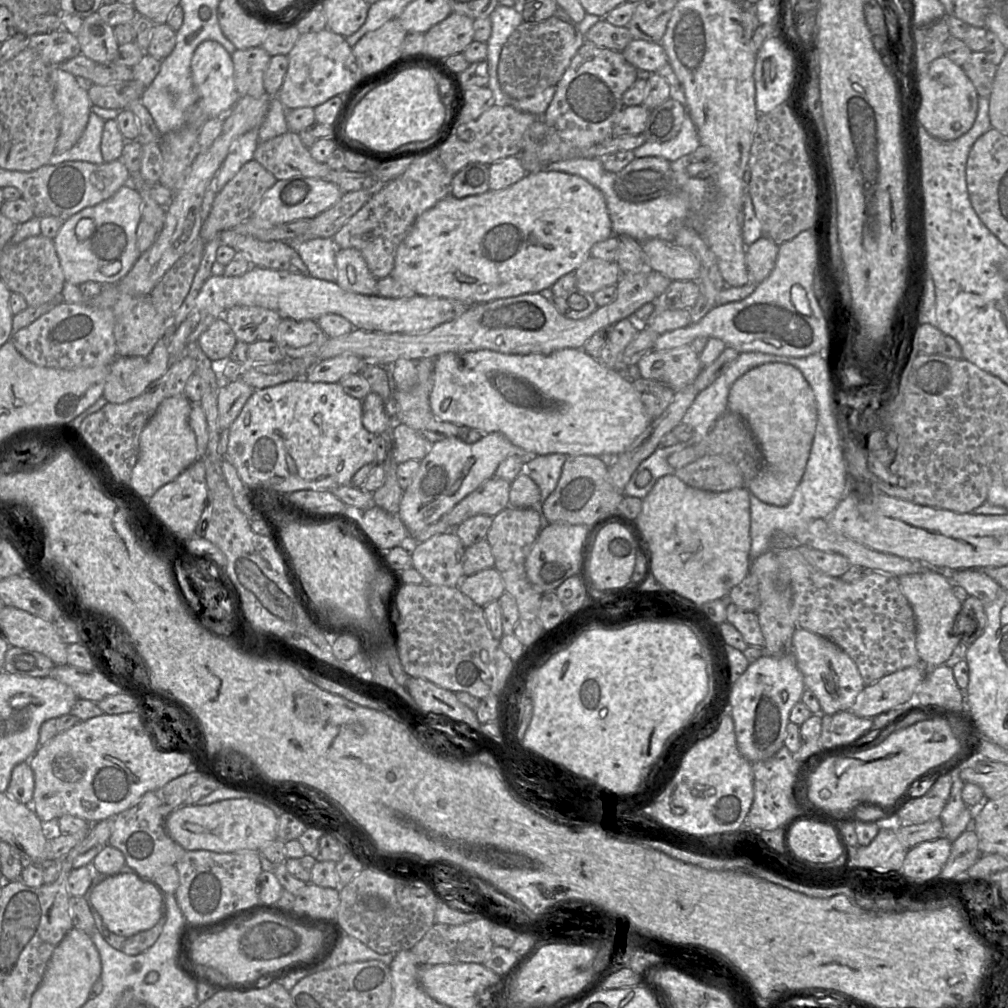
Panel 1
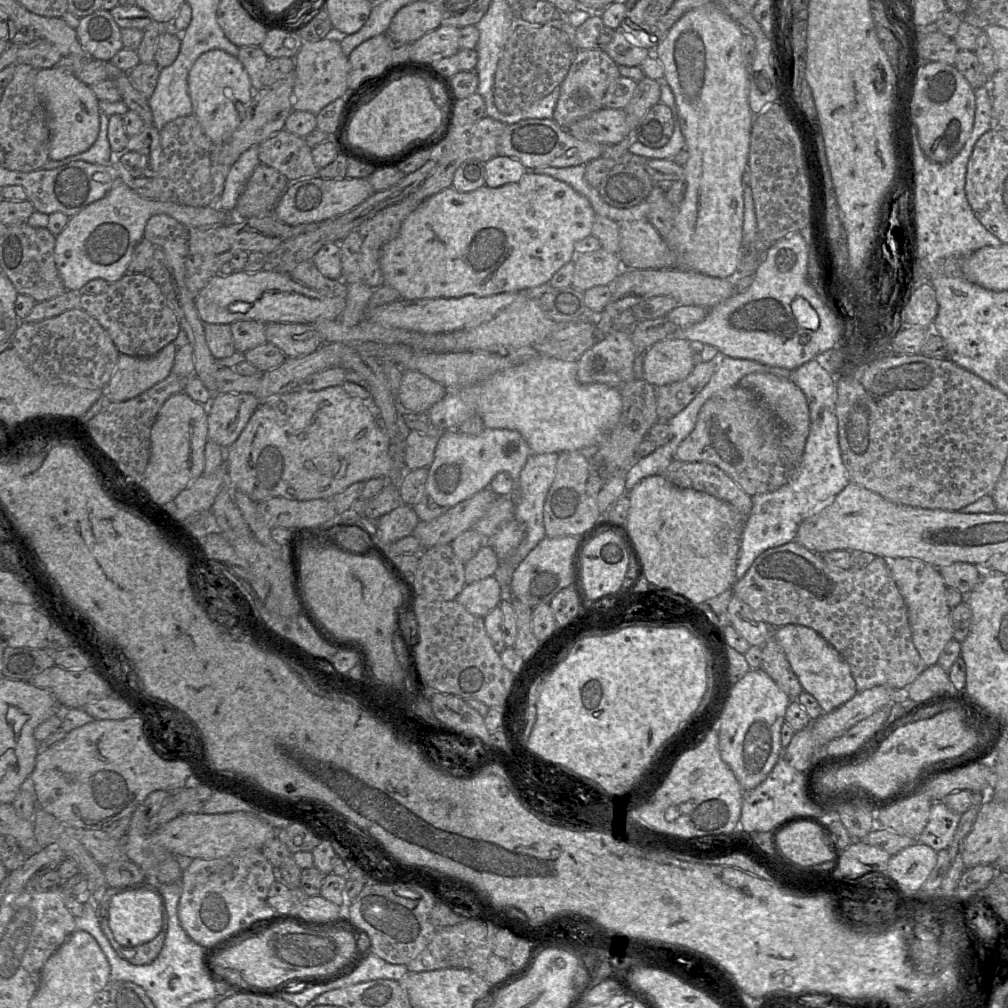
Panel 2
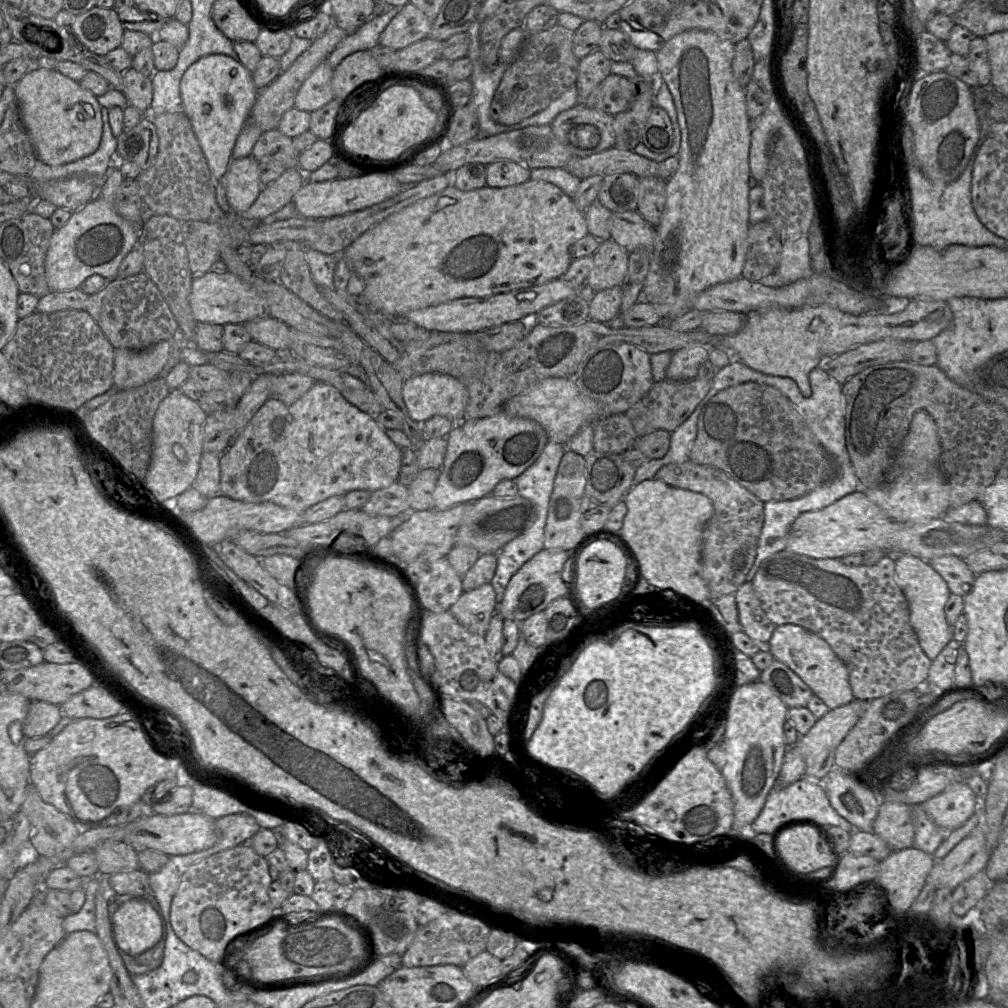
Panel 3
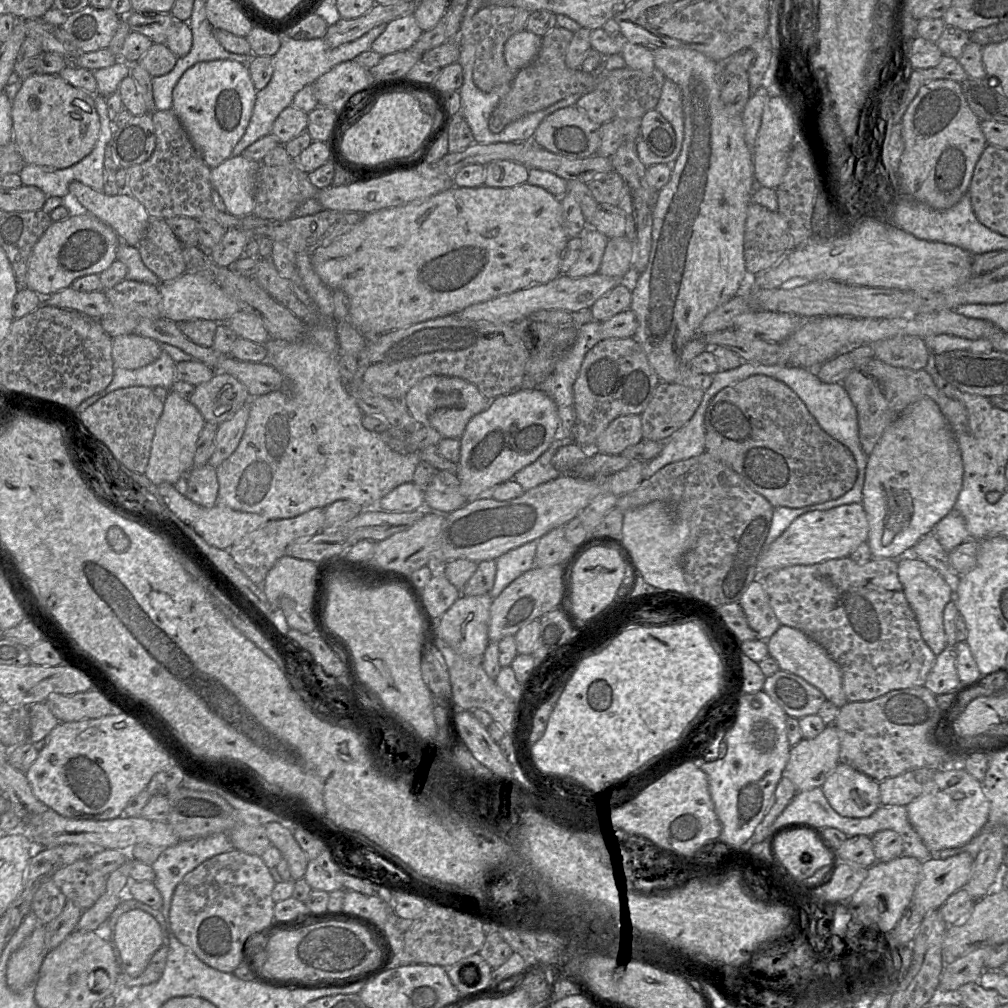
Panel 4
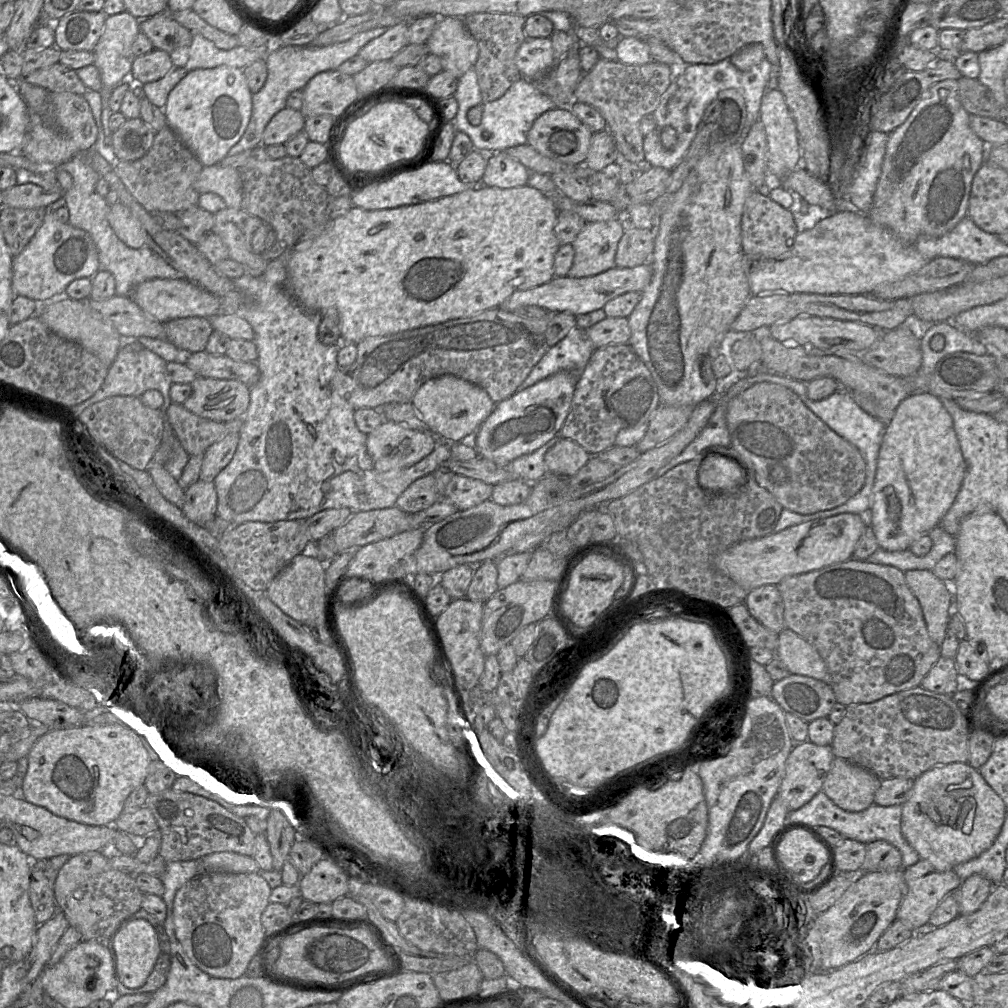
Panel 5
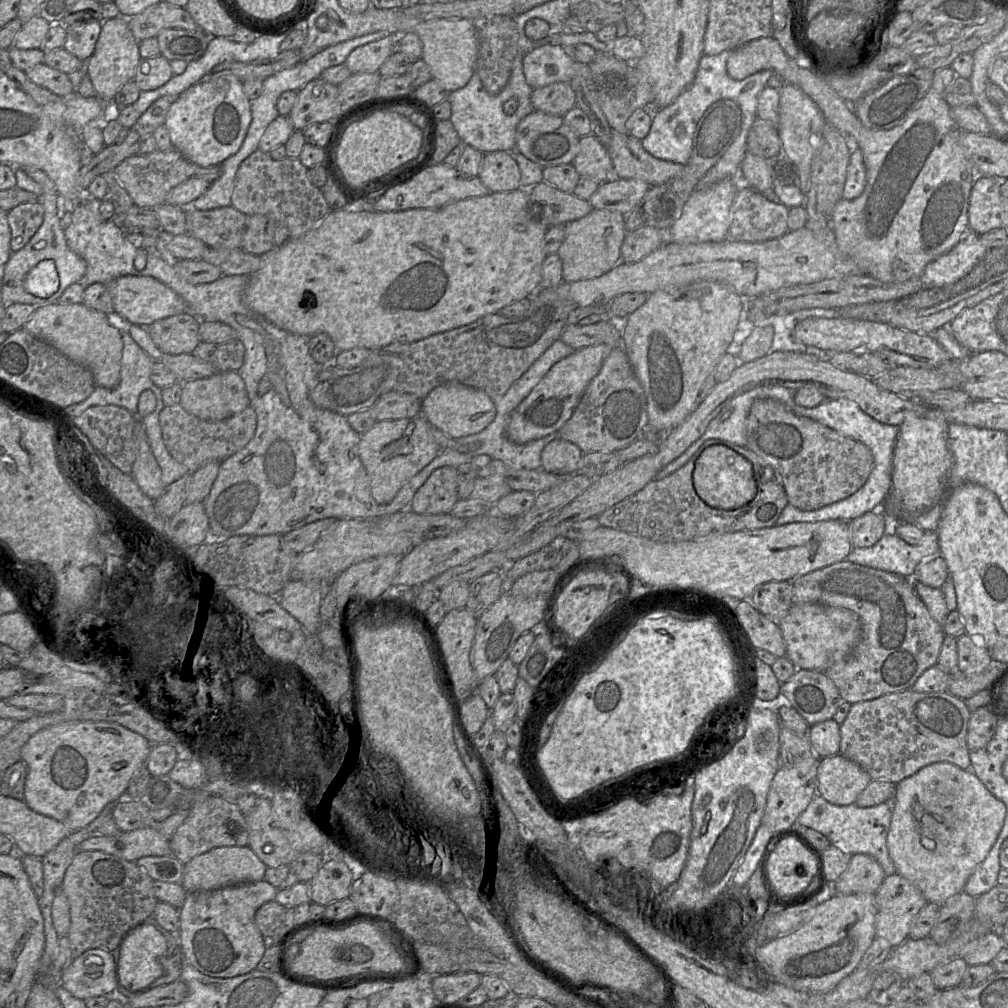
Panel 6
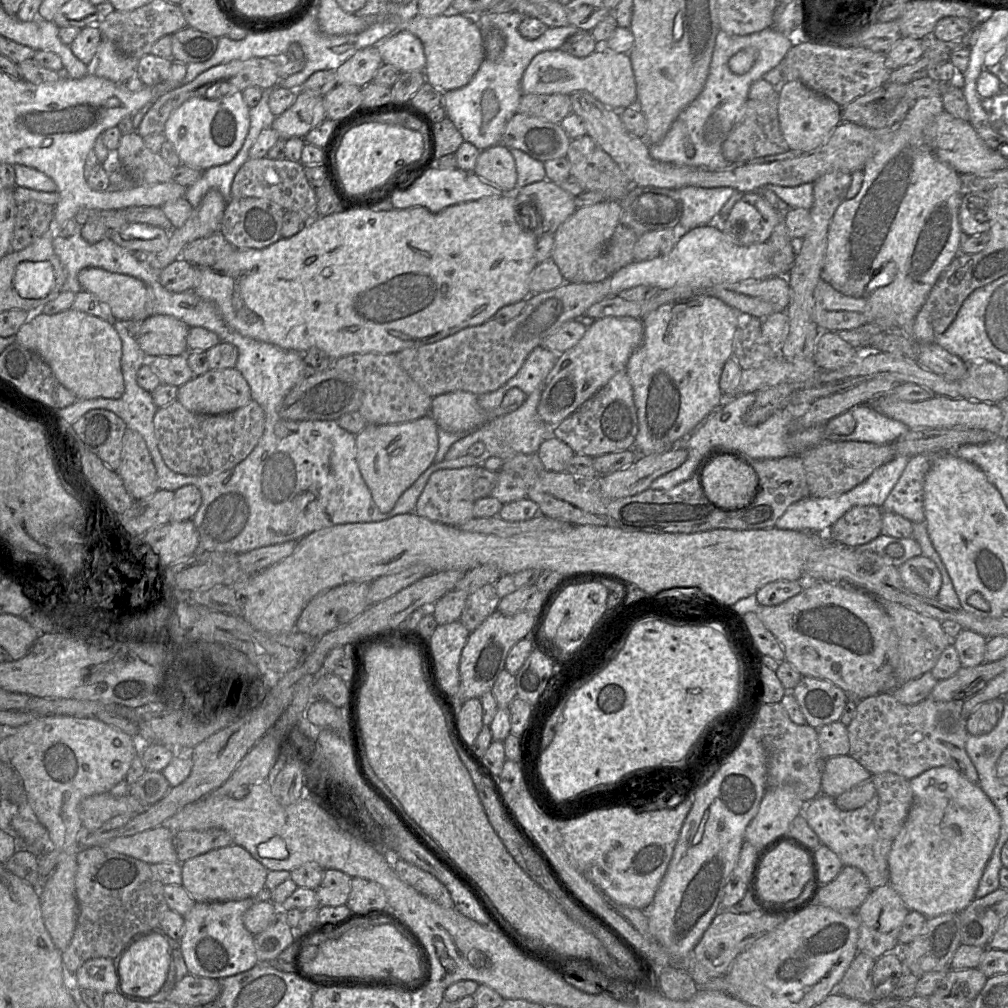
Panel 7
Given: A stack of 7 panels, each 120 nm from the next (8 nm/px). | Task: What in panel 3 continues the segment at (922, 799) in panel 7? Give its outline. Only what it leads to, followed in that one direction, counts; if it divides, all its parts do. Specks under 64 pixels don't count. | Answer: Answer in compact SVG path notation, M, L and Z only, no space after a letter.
M957 782L923 802L921 806L937 825L955 830L973 815L975 804L975 794L968 784Z

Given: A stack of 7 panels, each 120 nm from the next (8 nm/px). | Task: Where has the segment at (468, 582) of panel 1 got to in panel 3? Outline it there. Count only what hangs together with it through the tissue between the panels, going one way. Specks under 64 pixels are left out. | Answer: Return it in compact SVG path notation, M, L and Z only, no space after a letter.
M486 583L471 591L463 591L449 611L466 629L484 636L493 614L497 612L494 587Z

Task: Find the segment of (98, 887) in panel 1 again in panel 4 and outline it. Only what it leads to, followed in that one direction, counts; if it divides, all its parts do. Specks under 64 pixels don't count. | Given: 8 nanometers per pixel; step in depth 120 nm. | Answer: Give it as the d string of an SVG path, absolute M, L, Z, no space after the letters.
M140 909L122 914L112 934L120 972L131 977L138 977L144 972L163 943L159 923L152 915Z

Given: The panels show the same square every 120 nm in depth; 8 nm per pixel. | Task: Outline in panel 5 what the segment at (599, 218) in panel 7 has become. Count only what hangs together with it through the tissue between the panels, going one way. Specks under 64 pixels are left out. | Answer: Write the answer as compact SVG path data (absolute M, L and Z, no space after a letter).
M623 214L609 221L586 223L572 242L575 255L567 276L594 276L615 267L617 246L626 226Z

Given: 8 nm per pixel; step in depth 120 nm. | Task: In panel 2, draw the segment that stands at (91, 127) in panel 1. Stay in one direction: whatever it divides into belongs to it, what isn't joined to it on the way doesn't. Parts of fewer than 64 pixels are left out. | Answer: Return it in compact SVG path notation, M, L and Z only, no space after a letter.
M99 110L100 129L97 140L95 143L85 152L68 156L61 160L47 160L42 169L53 169L59 166L68 164L73 161L85 161L90 164L108 165L115 162L115 155L111 150L109 140L107 137L108 121L107 116L103 111Z

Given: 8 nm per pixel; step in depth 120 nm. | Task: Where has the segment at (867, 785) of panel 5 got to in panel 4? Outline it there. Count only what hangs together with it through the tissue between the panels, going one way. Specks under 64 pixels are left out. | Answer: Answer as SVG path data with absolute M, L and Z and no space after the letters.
M838 763L821 788L831 807L844 817L868 817L881 806L879 782L844 763Z

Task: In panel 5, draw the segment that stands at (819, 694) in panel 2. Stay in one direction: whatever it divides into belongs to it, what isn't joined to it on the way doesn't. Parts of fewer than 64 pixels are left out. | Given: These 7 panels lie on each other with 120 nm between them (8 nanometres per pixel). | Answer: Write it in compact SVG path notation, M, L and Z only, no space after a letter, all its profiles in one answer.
M785 628L778 634L775 656L791 674L809 676L831 686L831 675L818 651L792 630Z

